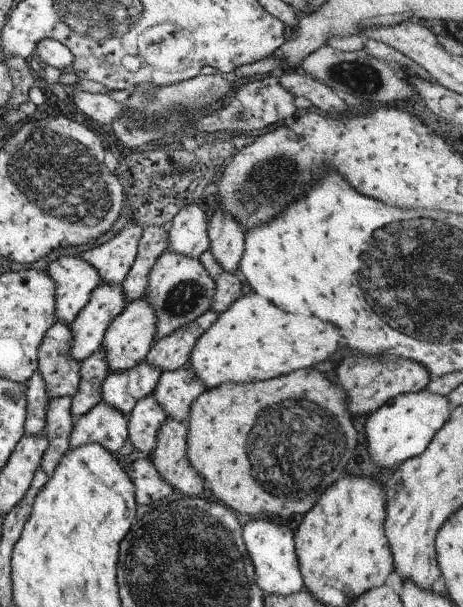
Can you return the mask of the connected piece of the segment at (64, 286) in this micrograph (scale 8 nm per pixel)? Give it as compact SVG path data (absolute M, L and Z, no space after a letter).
M61 256L45 270L56 282L54 317L66 325L87 304L91 291L101 283L97 269L81 257Z

